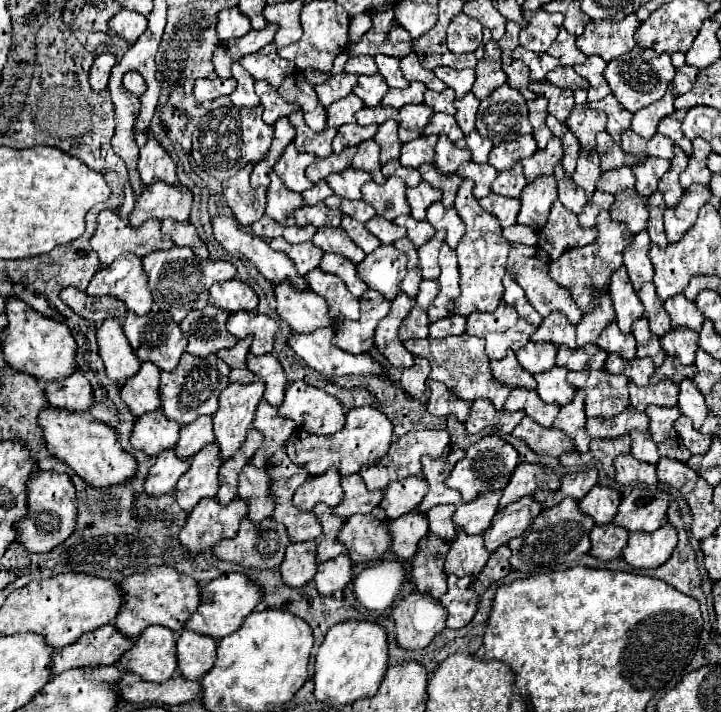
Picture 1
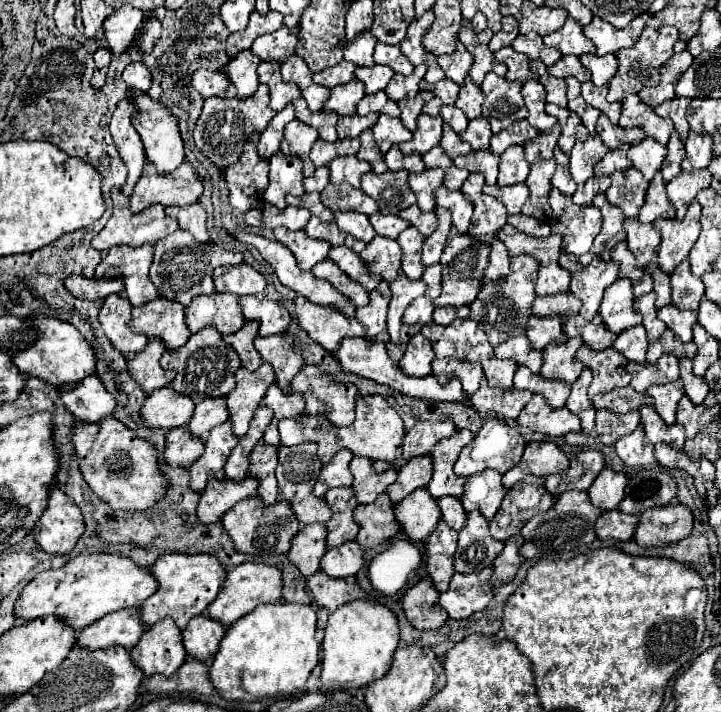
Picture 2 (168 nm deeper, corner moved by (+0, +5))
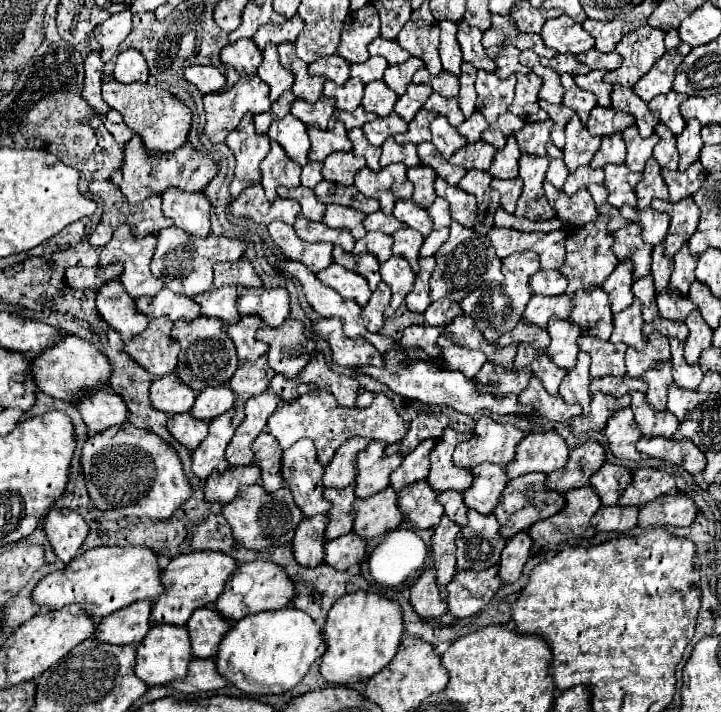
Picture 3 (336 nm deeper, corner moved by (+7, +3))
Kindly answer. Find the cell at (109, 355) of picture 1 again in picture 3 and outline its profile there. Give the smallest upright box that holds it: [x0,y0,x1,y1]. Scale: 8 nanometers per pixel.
[97,280,149,344]

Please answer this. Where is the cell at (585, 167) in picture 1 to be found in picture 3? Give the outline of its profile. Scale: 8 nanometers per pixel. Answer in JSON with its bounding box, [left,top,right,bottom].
[563,116,601,172]

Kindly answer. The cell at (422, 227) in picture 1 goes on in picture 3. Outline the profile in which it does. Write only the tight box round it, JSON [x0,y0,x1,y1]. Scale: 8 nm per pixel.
[393,200,433,236]

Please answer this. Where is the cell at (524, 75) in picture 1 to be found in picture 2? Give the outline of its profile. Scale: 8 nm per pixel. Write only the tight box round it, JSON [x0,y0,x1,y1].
[494,46,534,84]

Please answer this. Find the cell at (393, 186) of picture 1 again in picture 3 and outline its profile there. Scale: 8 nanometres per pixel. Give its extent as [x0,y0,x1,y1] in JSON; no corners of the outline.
[355,164,413,214]

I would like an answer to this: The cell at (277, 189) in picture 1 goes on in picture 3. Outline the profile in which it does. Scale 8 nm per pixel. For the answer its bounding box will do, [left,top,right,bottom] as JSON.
[261,142,301,202]

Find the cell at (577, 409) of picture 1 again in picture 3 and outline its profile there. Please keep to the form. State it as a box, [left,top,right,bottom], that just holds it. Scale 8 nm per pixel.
[559,352,589,414]

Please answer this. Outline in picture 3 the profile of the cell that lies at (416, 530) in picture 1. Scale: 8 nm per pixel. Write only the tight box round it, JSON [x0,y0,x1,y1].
[397,480,443,530]

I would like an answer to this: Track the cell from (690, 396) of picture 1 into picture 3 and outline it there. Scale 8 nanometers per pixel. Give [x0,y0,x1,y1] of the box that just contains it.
[671,338,703,390]

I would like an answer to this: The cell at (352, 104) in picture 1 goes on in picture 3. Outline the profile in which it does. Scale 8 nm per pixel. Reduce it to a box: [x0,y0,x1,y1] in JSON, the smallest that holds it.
[323,78,365,112]

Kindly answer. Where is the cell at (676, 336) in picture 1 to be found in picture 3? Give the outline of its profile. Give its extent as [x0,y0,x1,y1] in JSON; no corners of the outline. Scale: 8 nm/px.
[657,294,695,322]

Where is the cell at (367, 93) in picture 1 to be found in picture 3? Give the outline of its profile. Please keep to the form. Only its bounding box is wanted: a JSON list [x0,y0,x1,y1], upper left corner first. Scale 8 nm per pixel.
[351,56,389,84]

